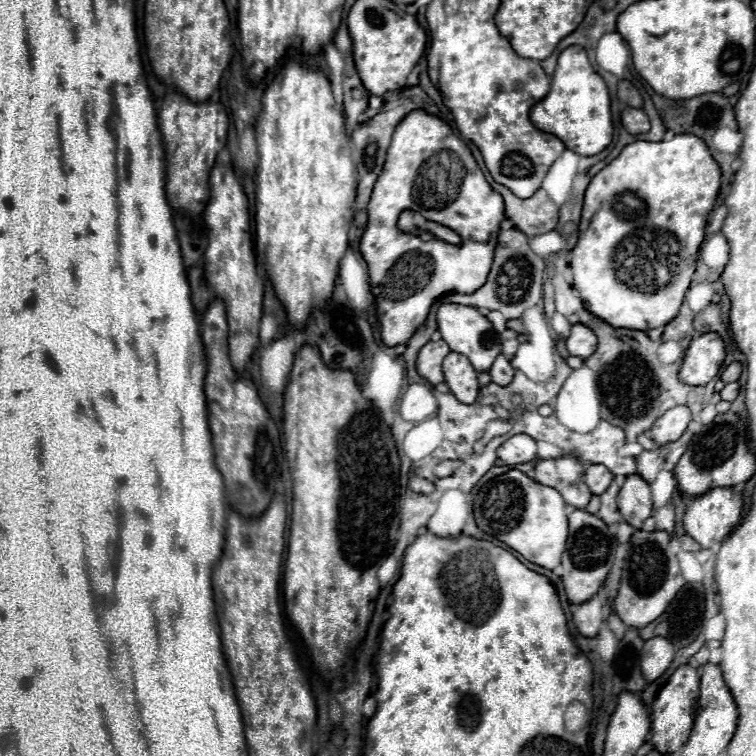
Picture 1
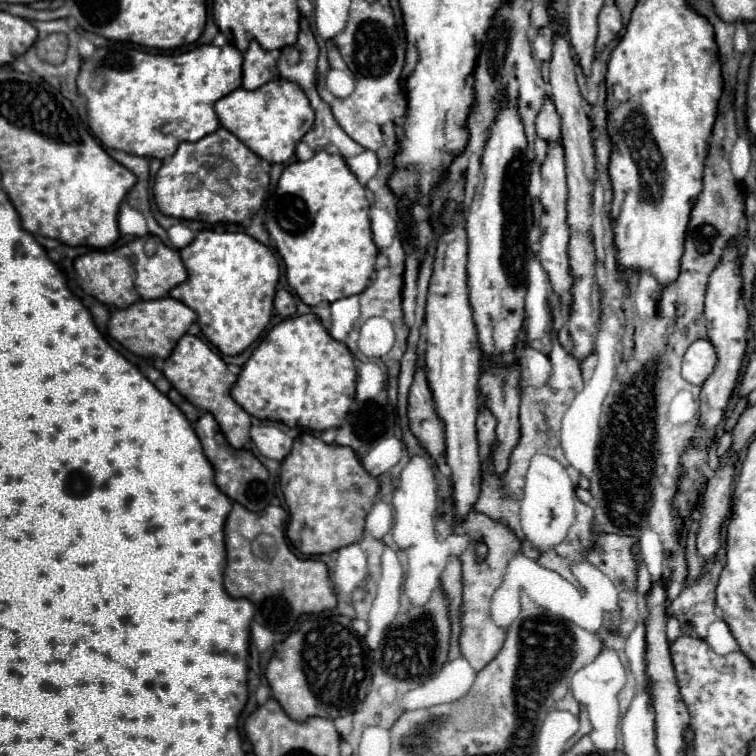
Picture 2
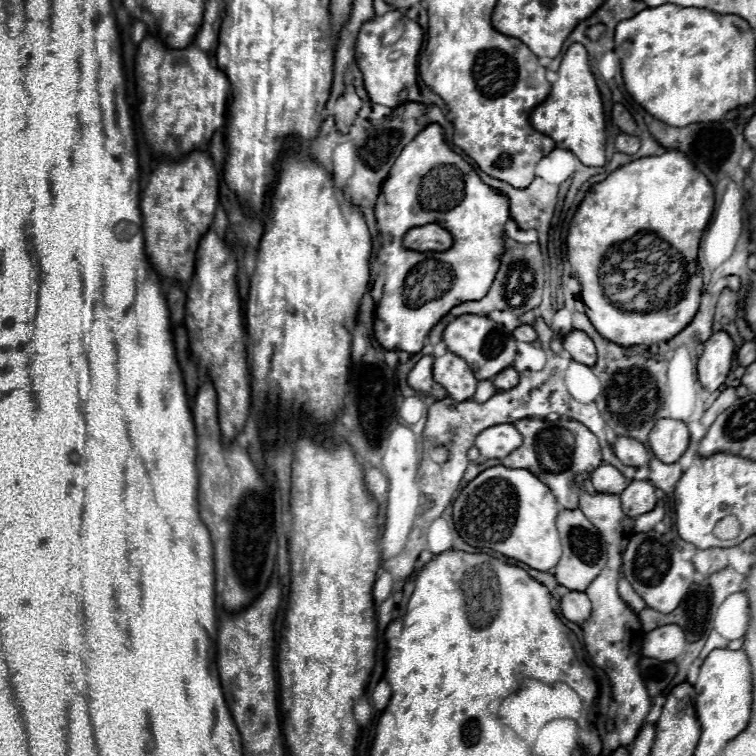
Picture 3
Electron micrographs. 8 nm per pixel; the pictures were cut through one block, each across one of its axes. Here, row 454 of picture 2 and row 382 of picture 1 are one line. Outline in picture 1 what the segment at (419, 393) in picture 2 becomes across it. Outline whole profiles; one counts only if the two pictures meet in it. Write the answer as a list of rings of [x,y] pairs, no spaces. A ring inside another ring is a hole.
[[[444,340],[438,342],[428,342],[416,360],[416,370],[422,378],[426,378],[430,384],[440,384],[444,382],[444,374],[442,374],[442,360],[444,356],[448,356],[452,350],[448,348],[448,344]]]

